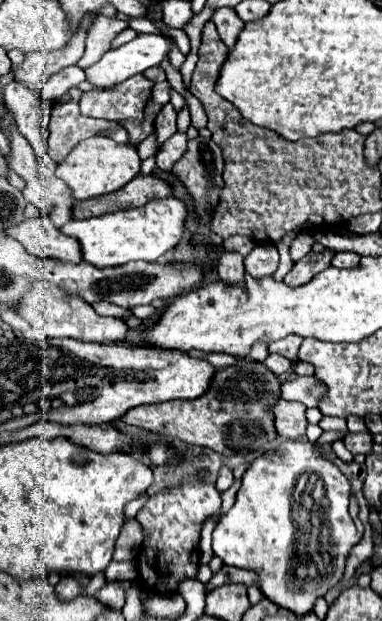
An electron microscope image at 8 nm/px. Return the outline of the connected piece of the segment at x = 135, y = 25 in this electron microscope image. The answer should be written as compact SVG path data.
M138 17L138 19L130 19L128 21L128 25L132 27L132 29L136 29L138 33L162 33L160 29L156 29L148 19L144 19L144 17Z

